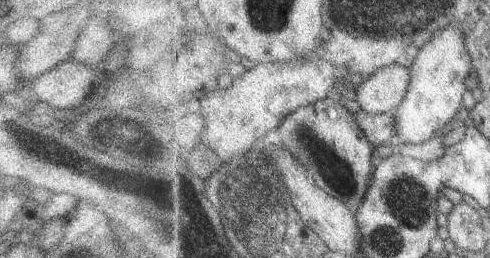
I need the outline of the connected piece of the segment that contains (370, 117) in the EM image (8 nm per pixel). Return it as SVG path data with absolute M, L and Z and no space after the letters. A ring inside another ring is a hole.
M361 110L355 114L355 117L357 117L357 121L361 123L365 134L376 148L396 142L397 127L395 127L393 112L377 115Z

